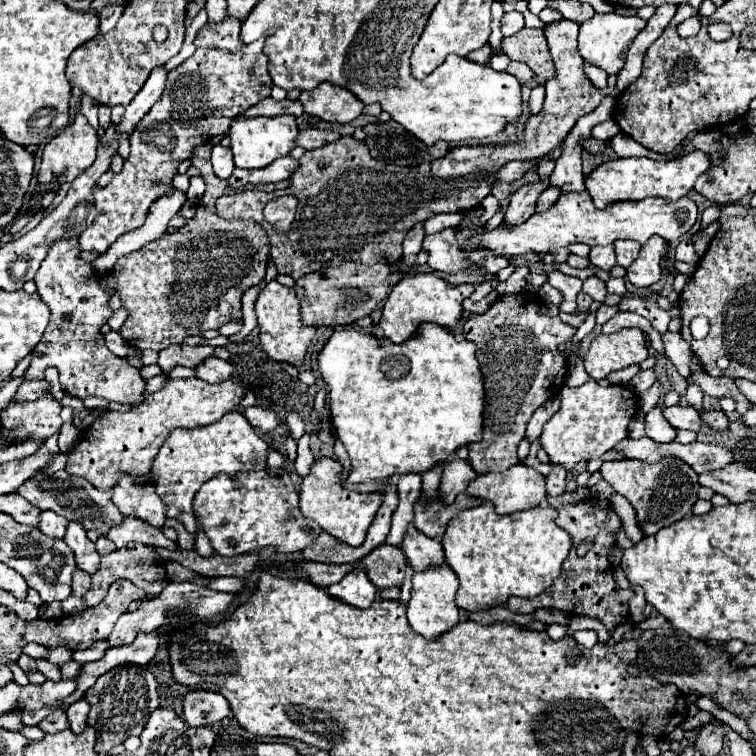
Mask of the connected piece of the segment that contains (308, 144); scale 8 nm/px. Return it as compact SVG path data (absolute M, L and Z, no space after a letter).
M306 129L306 131L300 131L298 137L296 137L296 145L304 147L304 149L318 149L318 147L324 147L326 143L332 143L336 141L340 135L336 131L320 131L320 129Z

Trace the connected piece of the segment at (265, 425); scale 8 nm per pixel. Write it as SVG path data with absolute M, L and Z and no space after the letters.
M246 407L244 409L244 417L254 427L258 427L262 431L270 431L270 429L274 429L280 423L280 419L276 417L276 413L272 409L262 409L262 407Z

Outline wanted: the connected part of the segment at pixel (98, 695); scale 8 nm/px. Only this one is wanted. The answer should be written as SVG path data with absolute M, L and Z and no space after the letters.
M138 665L110 669L98 679L98 683L94 683L94 687L90 687L90 691L86 691L84 699L90 703L88 725L96 729L98 753L108 753L114 745L124 743L130 735L140 735L150 713L160 705L154 675L146 667Z

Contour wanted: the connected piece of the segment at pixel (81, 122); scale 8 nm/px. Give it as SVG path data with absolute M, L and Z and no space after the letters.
M76 113L74 121L70 125L66 125L56 137L52 137L50 143L44 147L42 163L40 163L40 169L38 169L38 175L36 175L38 183L58 187L58 183L74 181L82 171L86 171L94 163L98 141L100 141L98 133L90 127L86 117L82 113Z

